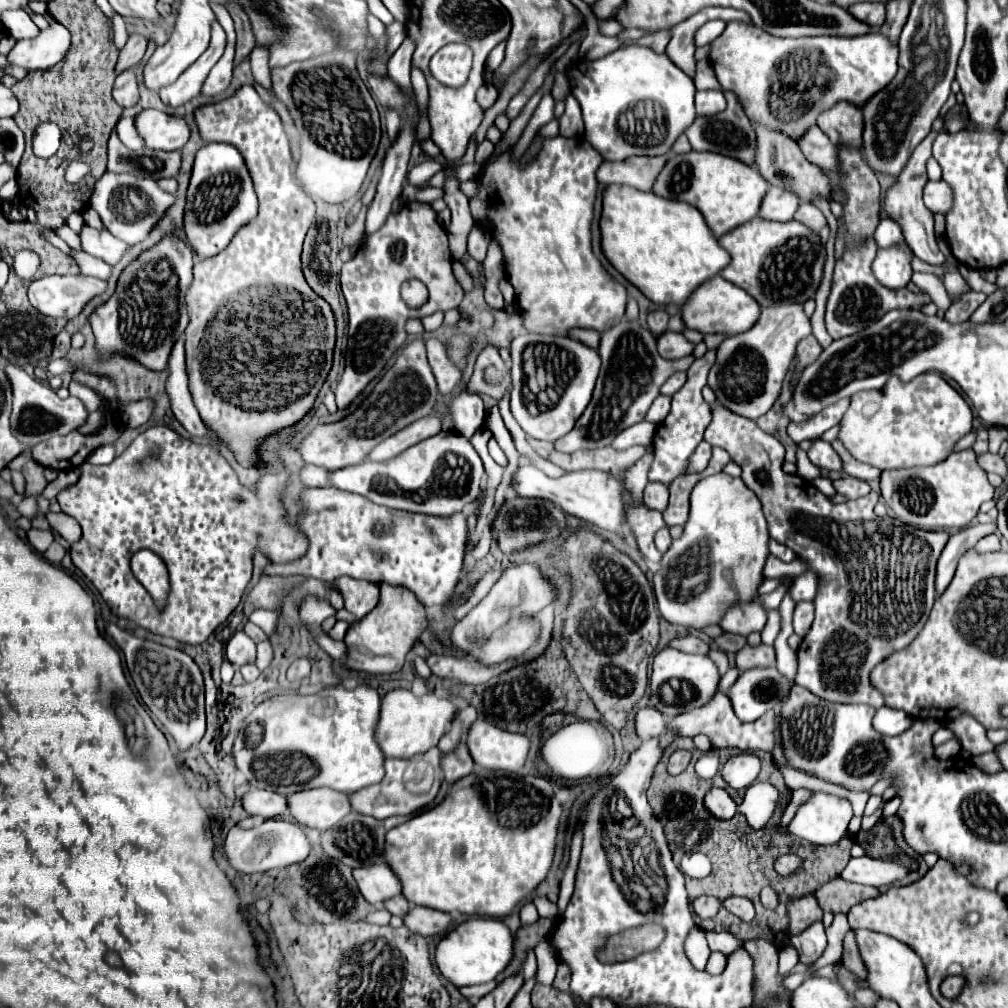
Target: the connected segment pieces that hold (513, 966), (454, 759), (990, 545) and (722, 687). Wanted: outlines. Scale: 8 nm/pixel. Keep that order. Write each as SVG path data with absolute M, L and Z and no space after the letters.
M539 918L533 924L523 924L517 932L515 932L515 946L513 946L513 958L509 962L509 966L499 974L499 980L503 980L505 976L517 974L521 972L521 964L525 960L525 952L527 948L535 948L541 940L545 940L545 934L551 934L553 930L553 918Z
M461 742L459 748L455 748L453 752L443 754L441 762L443 762L443 776L449 784L453 784L455 780L471 774L473 768L475 768L475 762L471 760L465 742Z
M989 534L989 536L981 538L981 540L975 544L975 548L977 548L979 552L993 552L993 550L999 550L999 548L1001 548L999 536L997 536L997 534Z
M737 667L730 668L720 679L718 684L718 691L727 693L729 688L736 682L739 677L739 670Z

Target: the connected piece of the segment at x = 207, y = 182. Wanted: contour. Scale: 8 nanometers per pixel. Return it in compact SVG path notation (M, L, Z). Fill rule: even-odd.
M205 144L199 148L189 178L183 216L187 246L191 248L195 260L217 256L231 242L235 232L255 218L255 214L257 196L239 150L231 144Z

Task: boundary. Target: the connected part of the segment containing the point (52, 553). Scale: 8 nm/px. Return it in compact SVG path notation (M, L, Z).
M53 542L53 544L47 548L47 552L45 552L43 556L45 556L49 562L59 564L59 562L61 562L61 558L65 556L65 552L67 552L67 550L65 550L65 548L63 548L59 542Z

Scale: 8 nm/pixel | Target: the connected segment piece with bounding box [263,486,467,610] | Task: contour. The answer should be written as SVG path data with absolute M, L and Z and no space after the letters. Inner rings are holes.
M307 488L303 490L303 504L307 512L299 518L301 530L309 538L309 550L307 554L289 564L267 564L263 574L265 576L311 576L319 578L323 582L333 582L339 576L351 576L357 580L369 580L375 584L387 582L395 586L405 586L417 594L417 598L431 610L439 608L447 602L453 588L457 586L463 570L463 558L465 558L465 542L467 542L467 524L465 516L461 512L451 514L447 518L443 516L425 516L405 510L393 510L387 506L373 504L361 494L343 492L339 488Z

